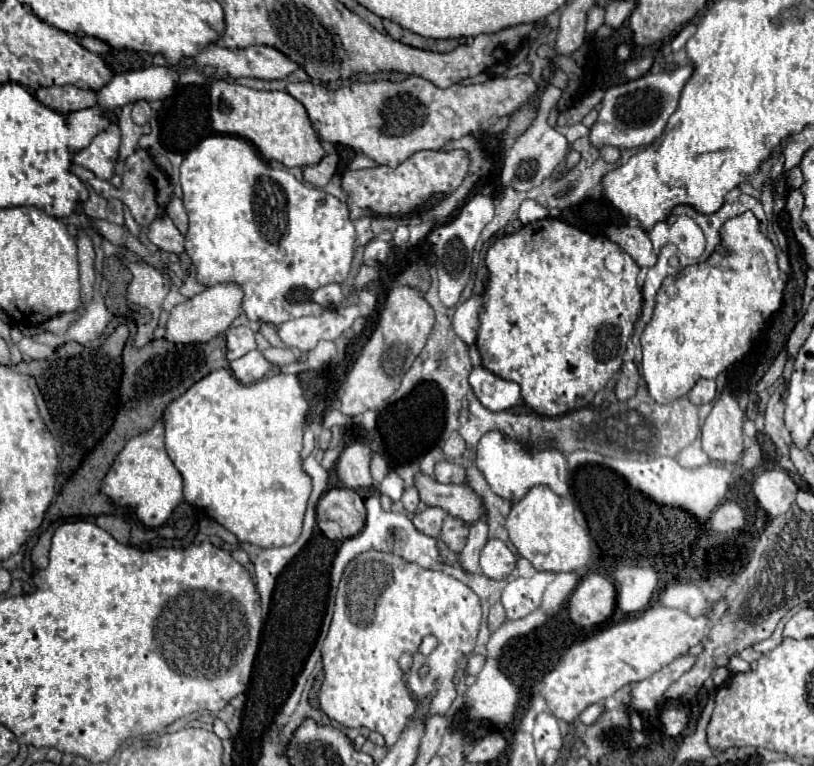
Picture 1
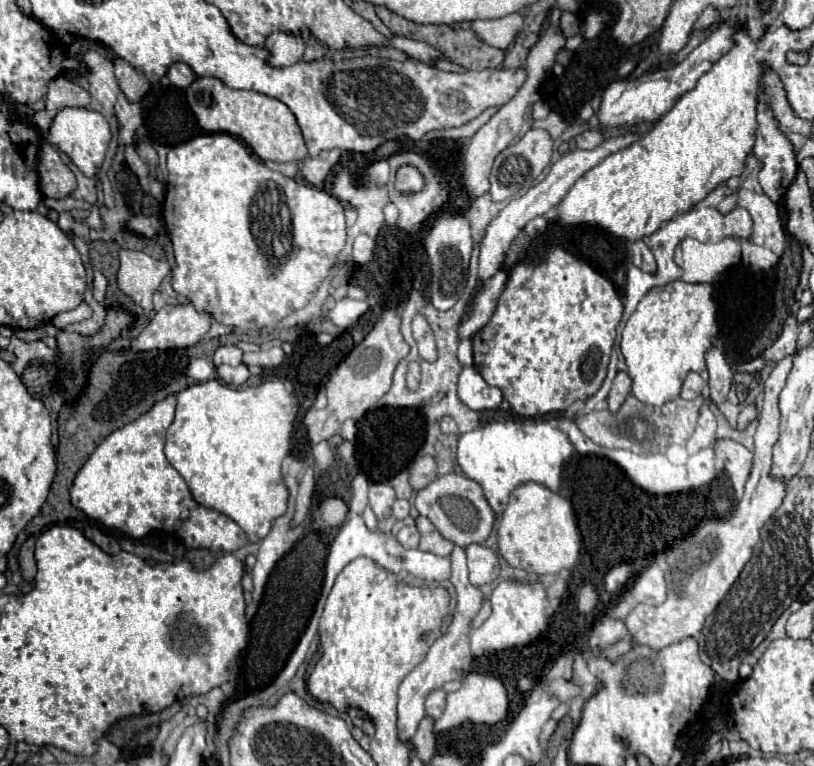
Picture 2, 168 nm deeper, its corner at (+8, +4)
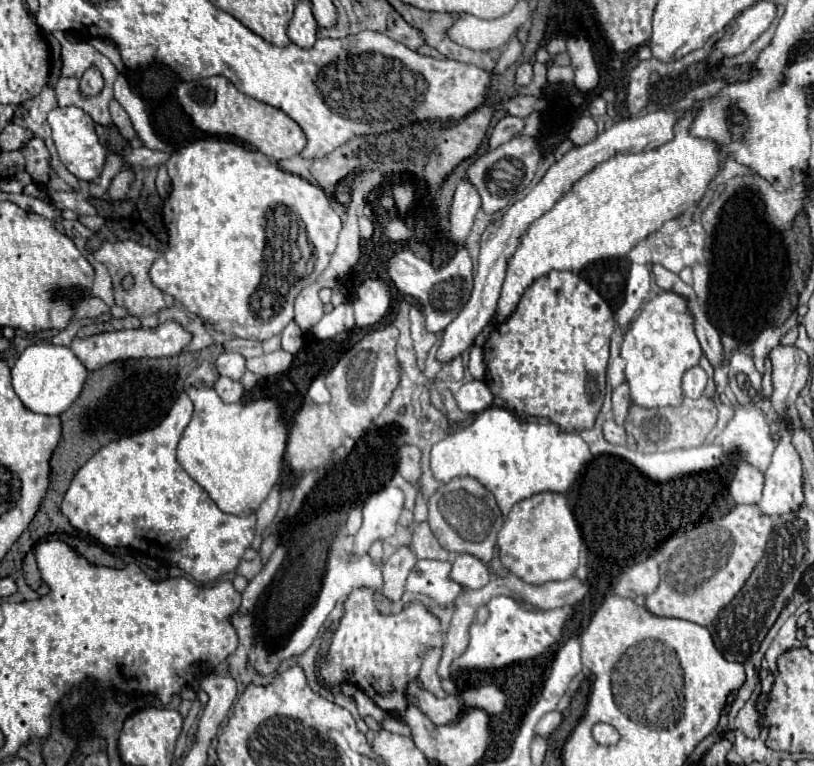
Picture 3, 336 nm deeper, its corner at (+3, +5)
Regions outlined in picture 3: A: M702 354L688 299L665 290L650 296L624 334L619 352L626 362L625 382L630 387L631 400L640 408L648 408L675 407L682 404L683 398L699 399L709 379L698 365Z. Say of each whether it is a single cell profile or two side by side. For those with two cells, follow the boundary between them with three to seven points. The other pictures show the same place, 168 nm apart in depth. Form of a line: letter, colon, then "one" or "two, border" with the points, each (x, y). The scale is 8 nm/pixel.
A: two, border (697, 365), (691, 366), (681, 377), (680, 387), (685, 397)

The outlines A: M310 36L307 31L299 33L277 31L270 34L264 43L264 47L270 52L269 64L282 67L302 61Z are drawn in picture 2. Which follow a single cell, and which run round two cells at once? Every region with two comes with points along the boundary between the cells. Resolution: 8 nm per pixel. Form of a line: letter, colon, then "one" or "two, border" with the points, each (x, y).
A: one

